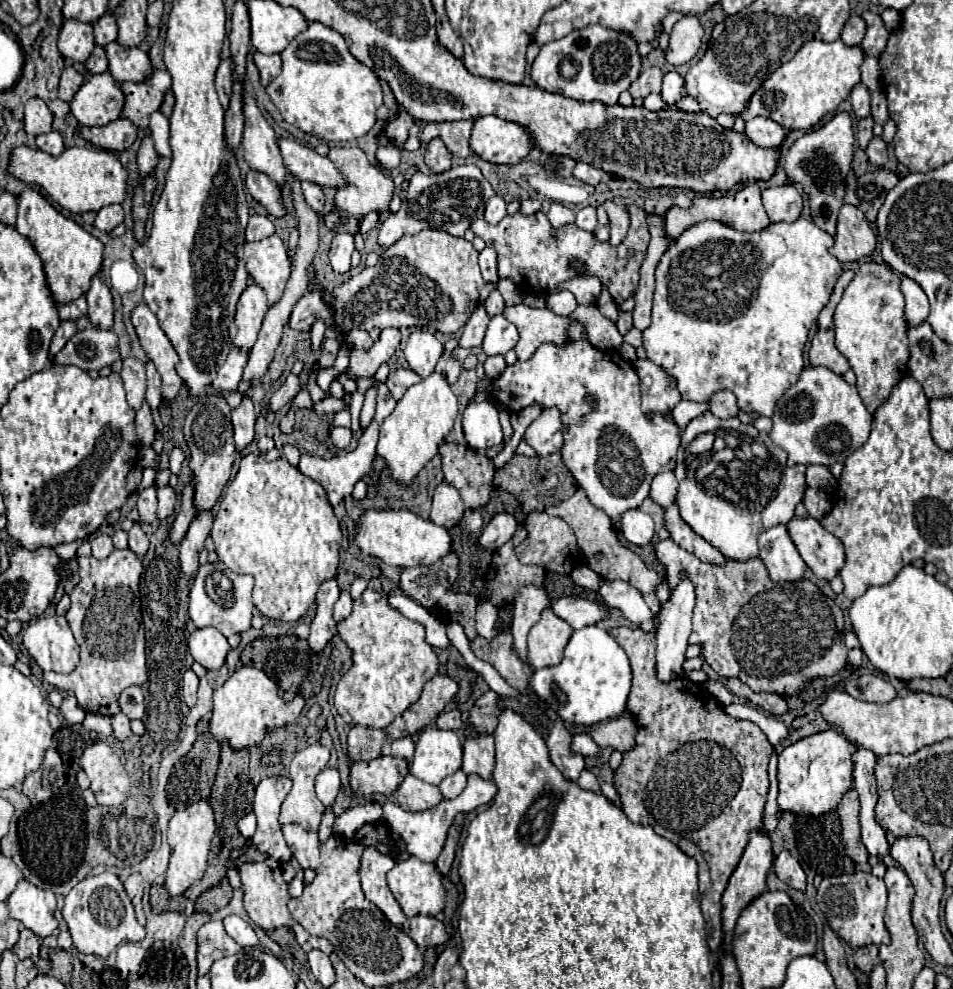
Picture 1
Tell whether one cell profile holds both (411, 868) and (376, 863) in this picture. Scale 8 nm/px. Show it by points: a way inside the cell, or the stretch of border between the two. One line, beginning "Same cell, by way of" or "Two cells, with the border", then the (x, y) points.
Two cells, with the border (396, 863), (395, 867), (389, 870), (386, 879), (395, 900), (403, 909), (405, 916), (410, 919)

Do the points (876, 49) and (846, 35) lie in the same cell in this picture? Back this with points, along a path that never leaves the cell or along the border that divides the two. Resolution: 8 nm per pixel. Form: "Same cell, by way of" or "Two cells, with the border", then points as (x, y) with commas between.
Two cells, with the border (860, 46), (861, 42), (863, 41), (863, 38), (865, 37), (866, 32), (866, 24), (865, 21), (861, 18), (861, 15)

